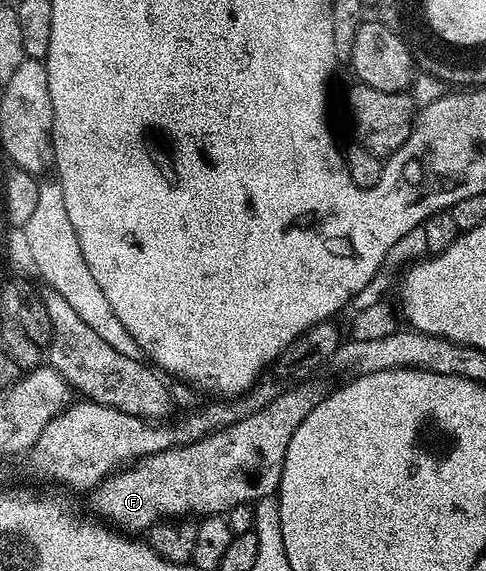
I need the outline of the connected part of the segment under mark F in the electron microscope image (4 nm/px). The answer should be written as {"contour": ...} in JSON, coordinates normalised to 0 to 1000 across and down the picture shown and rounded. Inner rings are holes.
{"contour":[[[605,674],[599,681],[582,680],[568,692],[568,699],[560,699],[560,706],[535,713],[535,720],[527,720],[527,727],[510,727],[502,734],[494,734],[486,741],[477,741],[469,748],[449,753],[444,758],[428,758],[420,769],[412,769],[403,776],[358,779],[346,790],[329,790],[321,797],[290,800],[290,804],[278,807],[274,814],[261,814],[257,821],[245,821],[243,827],[228,828],[224,835],[212,839],[210,844],[206,844],[206,848],[183,865],[185,884],[195,891],[191,897],[200,900],[212,914],[224,916],[228,921],[241,923],[245,928],[257,930],[261,935],[284,937],[290,935],[290,926],[292,932],[307,928],[309,921],[325,912],[344,909],[383,909],[393,902],[407,909],[438,905],[442,902],[463,902],[471,898],[477,888],[486,888],[488,884],[512,884],[535,876],[537,870],[553,870],[570,865],[572,848],[580,837],[580,820],[584,818],[584,797],[593,797],[593,776],[601,776],[601,762],[609,762],[609,748],[617,748],[617,741],[626,741],[626,734],[634,734],[634,727],[642,727],[642,720],[663,702],[665,694],[667,681],[660,681],[654,674]]]}

